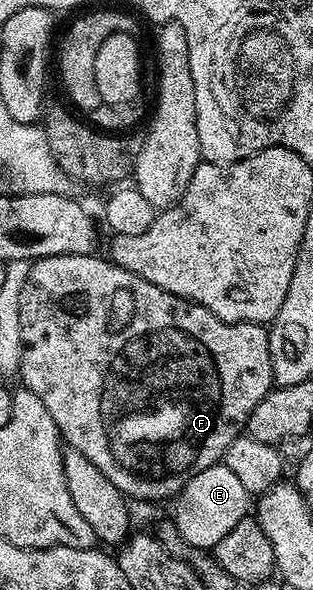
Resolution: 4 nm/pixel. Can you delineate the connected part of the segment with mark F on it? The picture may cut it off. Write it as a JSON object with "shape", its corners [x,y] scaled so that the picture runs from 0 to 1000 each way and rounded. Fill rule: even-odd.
{"shape":[[[291,429],[182,432],[96,444],[61,508],[73,598],[58,637],[73,639],[80,658],[105,663],[131,683],[144,683],[157,703],[169,703],[169,717],[182,717],[192,742],[224,759],[259,764],[259,771],[272,771],[272,778],[284,778],[284,785],[297,785],[297,792],[310,792],[310,798],[323,798],[323,805],[335,805],[361,825],[383,829],[396,842],[435,842],[444,849],[508,849],[518,842],[546,846],[623,802],[696,788],[722,776],[732,751],[744,751],[744,744],[786,729],[796,703],[808,703],[808,690],[821,690],[821,683],[834,683],[834,676],[866,664],[879,637],[859,602],[859,568],[840,551],[815,551],[805,544],[744,547],[693,541],[681,527],[620,517],[588,503],[527,495],[339,434],[304,434]]]}

